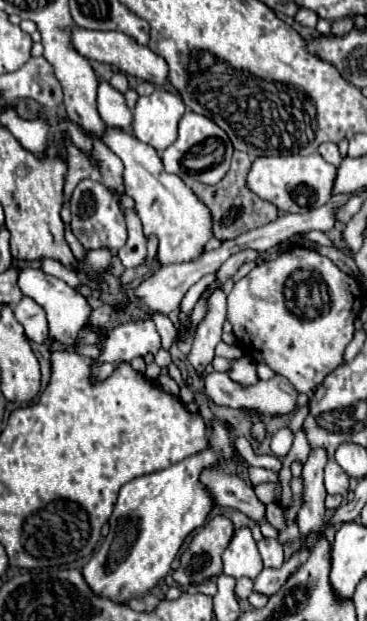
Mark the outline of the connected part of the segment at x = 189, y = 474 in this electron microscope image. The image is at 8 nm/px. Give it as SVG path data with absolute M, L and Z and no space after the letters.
M215 421L209 431L209 449L187 457L163 471L141 475L125 483L119 491L119 501L109 519L111 531L99 551L81 569L85 583L99 597L107 597L117 605L125 605L135 597L151 591L171 569L171 561L179 553L183 539L201 527L213 507L213 499L199 483L199 473L215 465L221 457L233 457L229 429Z

